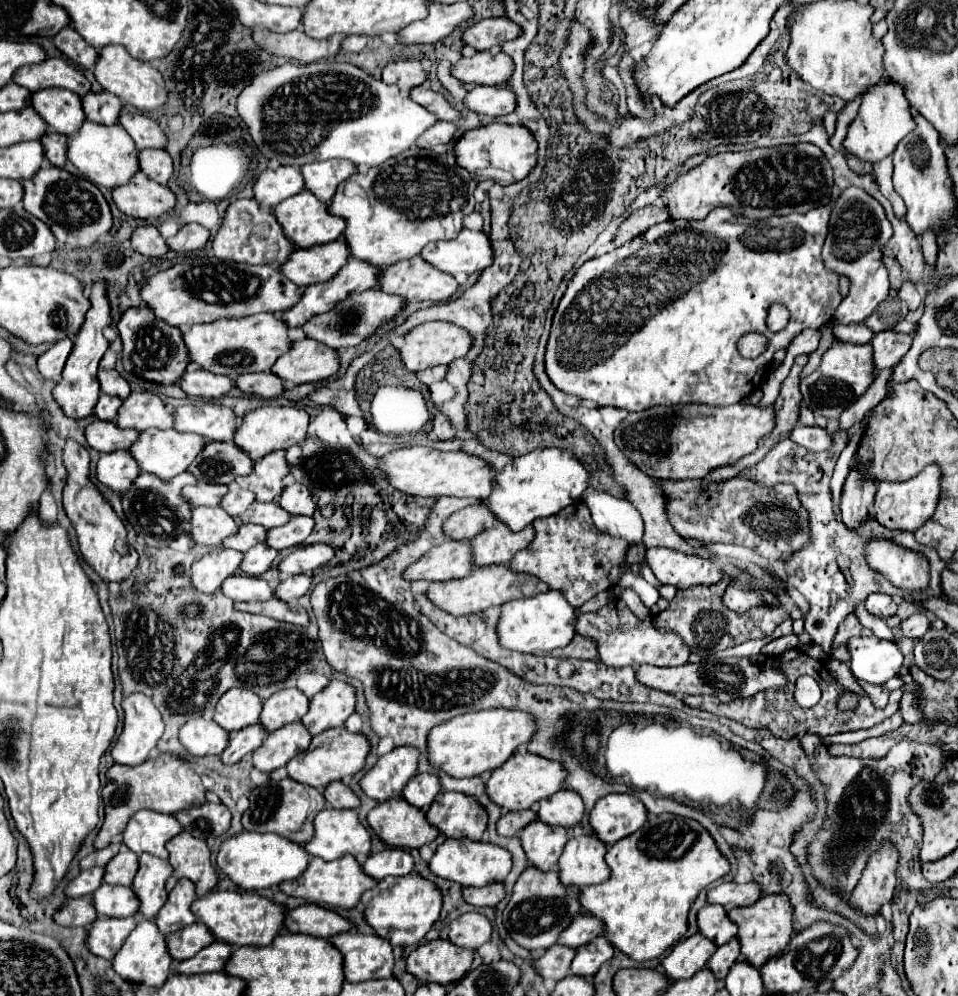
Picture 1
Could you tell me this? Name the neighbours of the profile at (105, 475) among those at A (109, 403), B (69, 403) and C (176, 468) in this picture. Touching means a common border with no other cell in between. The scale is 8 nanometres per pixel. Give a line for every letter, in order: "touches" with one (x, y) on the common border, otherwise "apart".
A: apart
B: apart
C: touches (135, 460)

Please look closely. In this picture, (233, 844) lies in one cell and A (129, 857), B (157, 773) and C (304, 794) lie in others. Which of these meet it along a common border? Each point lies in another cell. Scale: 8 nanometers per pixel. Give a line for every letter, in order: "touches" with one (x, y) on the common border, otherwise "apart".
A: apart
B: apart
C: touches (275, 833)

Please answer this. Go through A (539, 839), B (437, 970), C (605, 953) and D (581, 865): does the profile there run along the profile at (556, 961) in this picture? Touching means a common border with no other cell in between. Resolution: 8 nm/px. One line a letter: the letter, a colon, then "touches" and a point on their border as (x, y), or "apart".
A: apart
B: apart
C: touches (571, 961)
D: apart

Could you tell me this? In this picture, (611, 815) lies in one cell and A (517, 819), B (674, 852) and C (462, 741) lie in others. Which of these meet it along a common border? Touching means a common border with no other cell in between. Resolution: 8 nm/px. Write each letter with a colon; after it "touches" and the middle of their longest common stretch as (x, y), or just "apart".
A: apart
B: touches (631, 833)
C: apart

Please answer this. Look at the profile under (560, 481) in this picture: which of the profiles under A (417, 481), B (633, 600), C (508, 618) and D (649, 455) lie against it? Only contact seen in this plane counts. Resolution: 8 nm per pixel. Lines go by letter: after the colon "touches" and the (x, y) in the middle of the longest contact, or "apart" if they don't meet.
A: touches (493, 489)
B: apart
C: apart
D: apart

